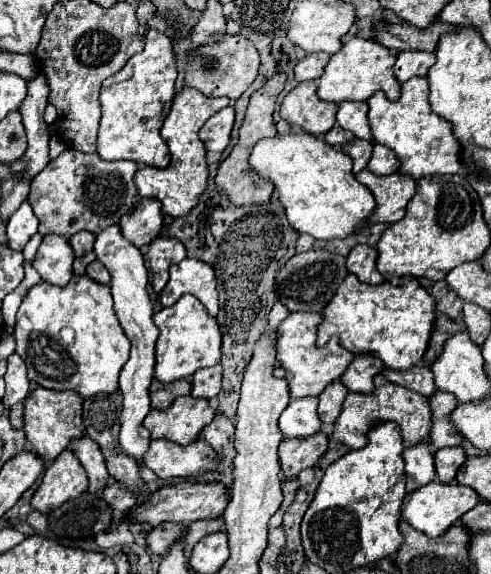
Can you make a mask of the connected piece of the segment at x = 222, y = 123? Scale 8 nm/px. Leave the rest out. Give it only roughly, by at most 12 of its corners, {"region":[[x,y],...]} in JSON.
{"region":[[224,107],[200,129],[208,151],[230,143],[234,109]]}

